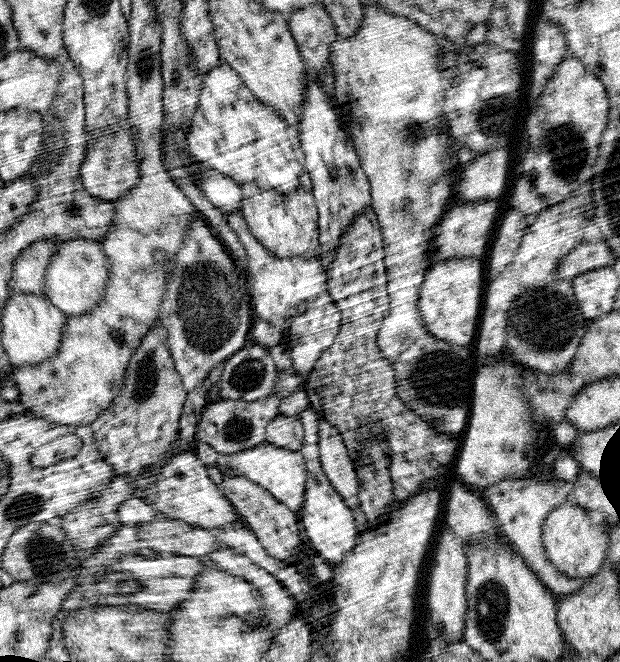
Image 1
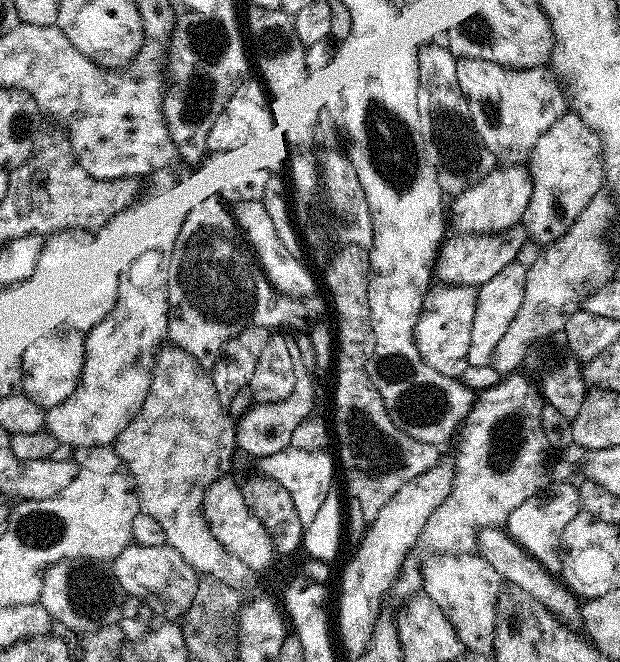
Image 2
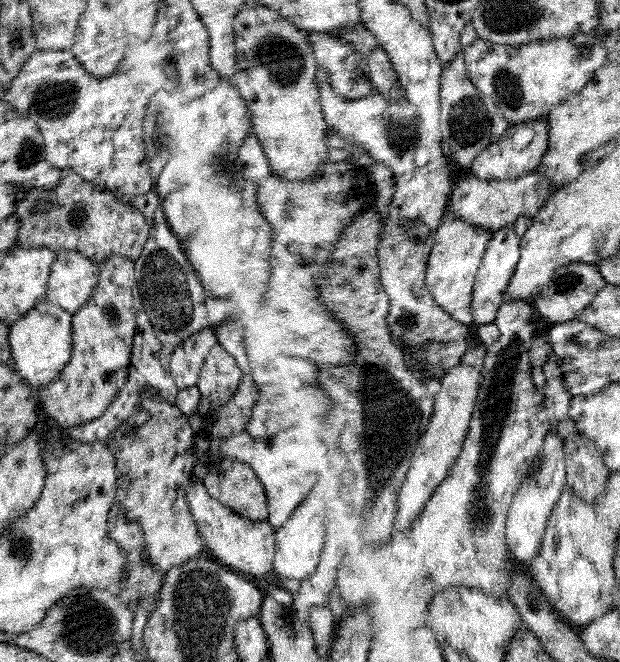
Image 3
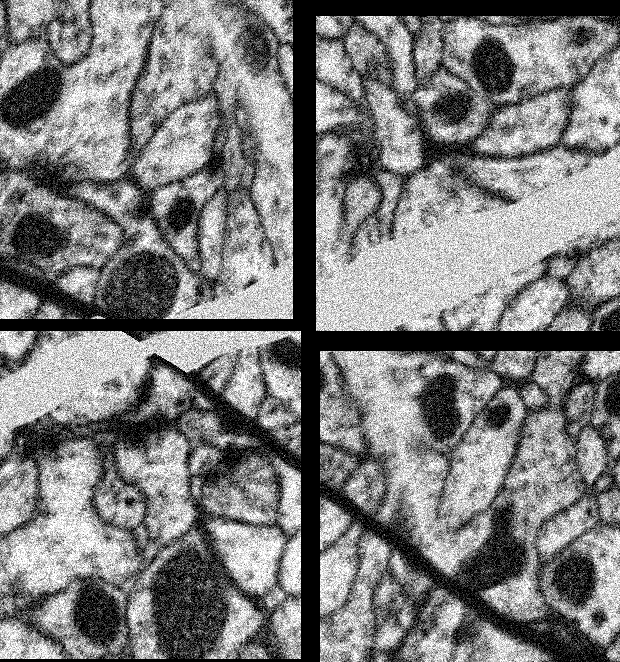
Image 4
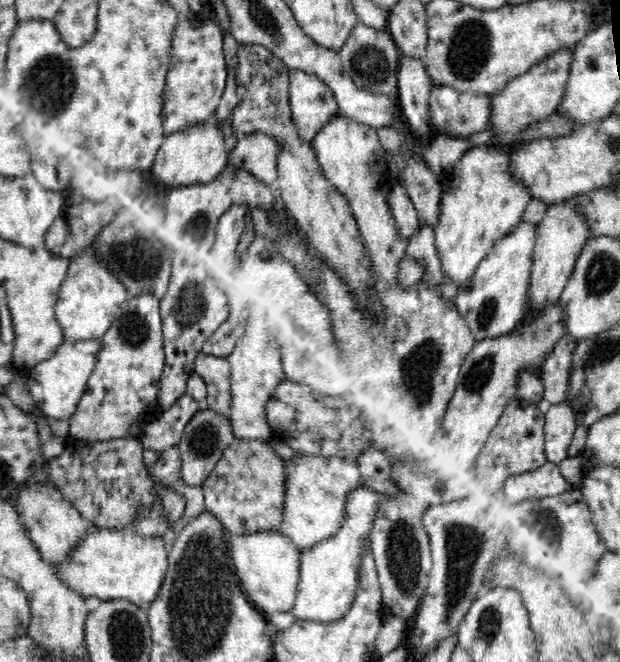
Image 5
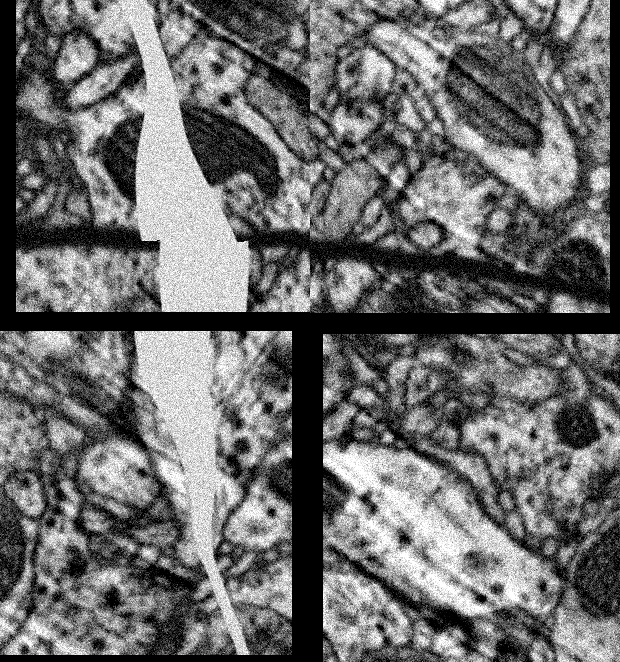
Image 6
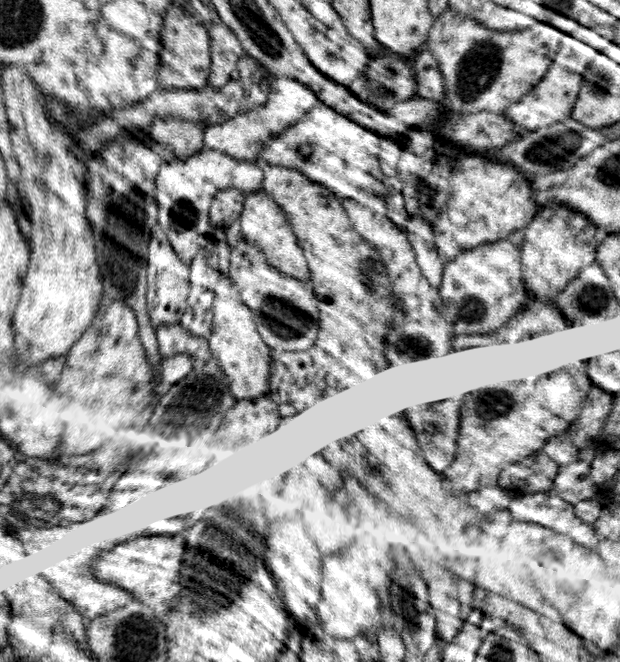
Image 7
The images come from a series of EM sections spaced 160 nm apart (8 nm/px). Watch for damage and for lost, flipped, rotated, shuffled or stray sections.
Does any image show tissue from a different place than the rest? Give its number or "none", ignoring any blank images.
6

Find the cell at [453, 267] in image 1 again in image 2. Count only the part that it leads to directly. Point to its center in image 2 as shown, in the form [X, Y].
[443, 331]

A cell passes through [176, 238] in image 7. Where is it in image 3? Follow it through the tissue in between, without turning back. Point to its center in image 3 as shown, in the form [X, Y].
[186, 221]

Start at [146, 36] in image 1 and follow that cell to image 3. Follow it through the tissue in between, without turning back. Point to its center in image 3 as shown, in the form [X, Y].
[103, 341]

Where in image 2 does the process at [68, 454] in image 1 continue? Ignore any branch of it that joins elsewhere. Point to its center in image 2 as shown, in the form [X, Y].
[26, 481]

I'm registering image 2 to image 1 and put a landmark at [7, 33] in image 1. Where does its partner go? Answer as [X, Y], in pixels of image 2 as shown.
[3, 13]

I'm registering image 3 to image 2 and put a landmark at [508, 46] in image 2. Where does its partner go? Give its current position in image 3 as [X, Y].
[532, 26]

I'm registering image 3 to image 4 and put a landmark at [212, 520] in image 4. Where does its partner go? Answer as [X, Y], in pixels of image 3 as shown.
[212, 514]

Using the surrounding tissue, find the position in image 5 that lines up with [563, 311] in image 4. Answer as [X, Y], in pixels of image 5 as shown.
[539, 259]

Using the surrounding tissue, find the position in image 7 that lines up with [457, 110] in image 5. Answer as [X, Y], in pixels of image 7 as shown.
[460, 133]

